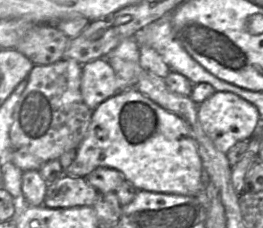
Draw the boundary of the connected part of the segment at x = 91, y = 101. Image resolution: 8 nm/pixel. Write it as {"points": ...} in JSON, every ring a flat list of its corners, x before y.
{"points":[[106,59,92,60,83,65,81,94,91,110,122,91,125,90]]}

